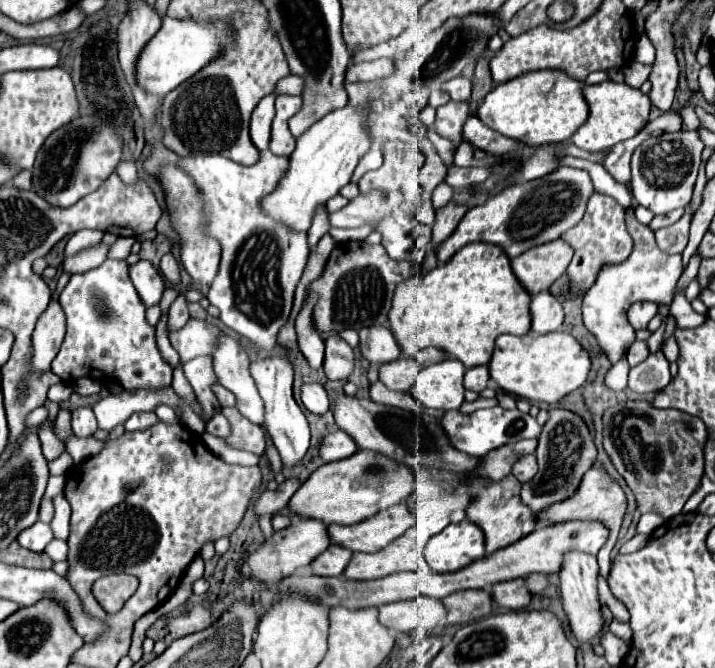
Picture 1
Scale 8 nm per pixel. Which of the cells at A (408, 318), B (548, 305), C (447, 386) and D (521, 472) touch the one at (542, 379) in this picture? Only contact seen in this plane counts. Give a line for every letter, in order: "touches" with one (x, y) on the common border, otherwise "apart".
A: touches (501, 335)
B: touches (545, 333)
C: apart
D: apart

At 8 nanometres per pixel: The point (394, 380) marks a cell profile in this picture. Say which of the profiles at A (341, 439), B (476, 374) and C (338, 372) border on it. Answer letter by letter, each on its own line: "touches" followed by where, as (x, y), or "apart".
A: apart
B: apart
C: apart

